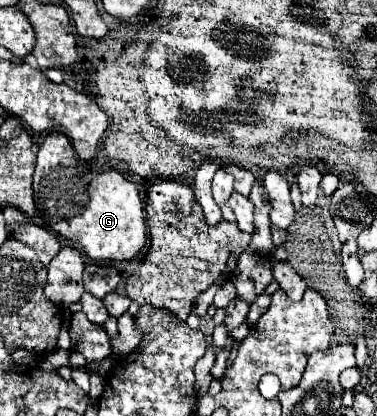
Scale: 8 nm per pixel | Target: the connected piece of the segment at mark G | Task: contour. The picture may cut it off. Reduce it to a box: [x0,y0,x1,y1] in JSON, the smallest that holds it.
[33,133,147,261]

